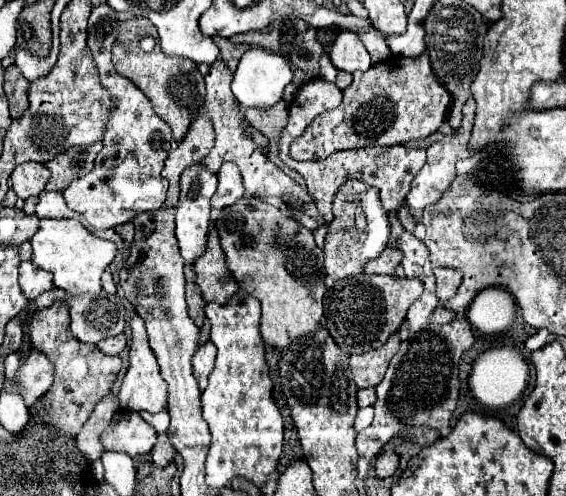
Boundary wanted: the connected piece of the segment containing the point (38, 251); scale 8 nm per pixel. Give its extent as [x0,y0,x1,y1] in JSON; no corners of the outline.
[31,219,117,297]

